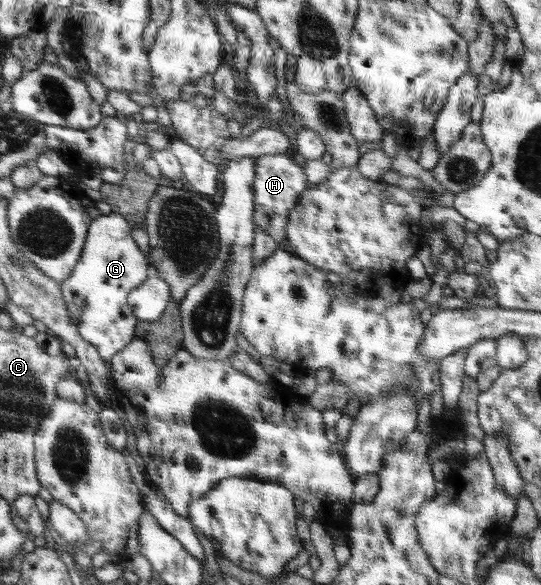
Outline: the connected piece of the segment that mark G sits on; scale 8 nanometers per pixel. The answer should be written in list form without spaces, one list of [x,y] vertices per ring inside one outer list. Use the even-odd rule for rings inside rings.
[[[112,211],[97,216],[88,227],[80,260],[61,283],[68,315],[82,339],[96,348],[101,360],[111,359],[135,338],[138,320],[127,304],[128,294],[150,276],[149,262],[131,235],[132,225]]]

